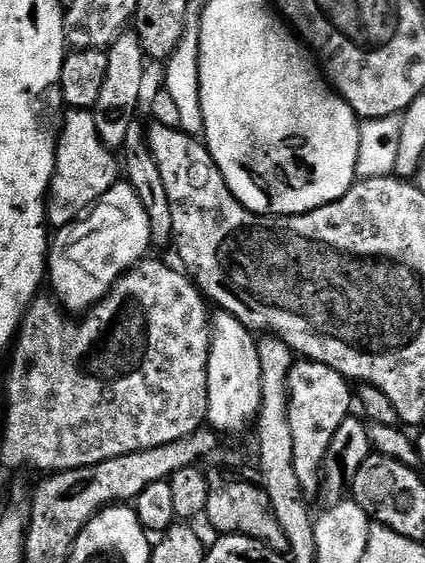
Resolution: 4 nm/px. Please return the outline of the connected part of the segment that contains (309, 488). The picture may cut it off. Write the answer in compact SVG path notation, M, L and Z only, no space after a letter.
M302 358L294 362L289 374L289 416L291 417L291 437L295 440L295 473L299 476L306 496L313 497L316 491L318 494L322 490L325 454L329 451L331 437L335 437L339 425L343 425L343 421L354 410L355 391L349 387L352 387L350 380L344 375L313 359Z

